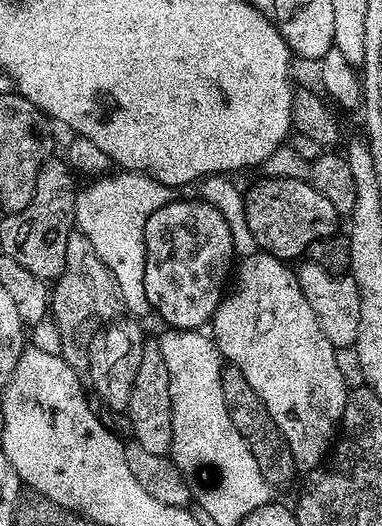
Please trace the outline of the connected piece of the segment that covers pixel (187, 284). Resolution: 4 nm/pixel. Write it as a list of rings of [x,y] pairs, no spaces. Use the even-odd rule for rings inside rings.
[[[177,199],[148,217],[142,242],[146,248],[144,291],[163,326],[197,330],[209,326],[236,265],[232,231],[228,231],[220,211],[197,199]]]

